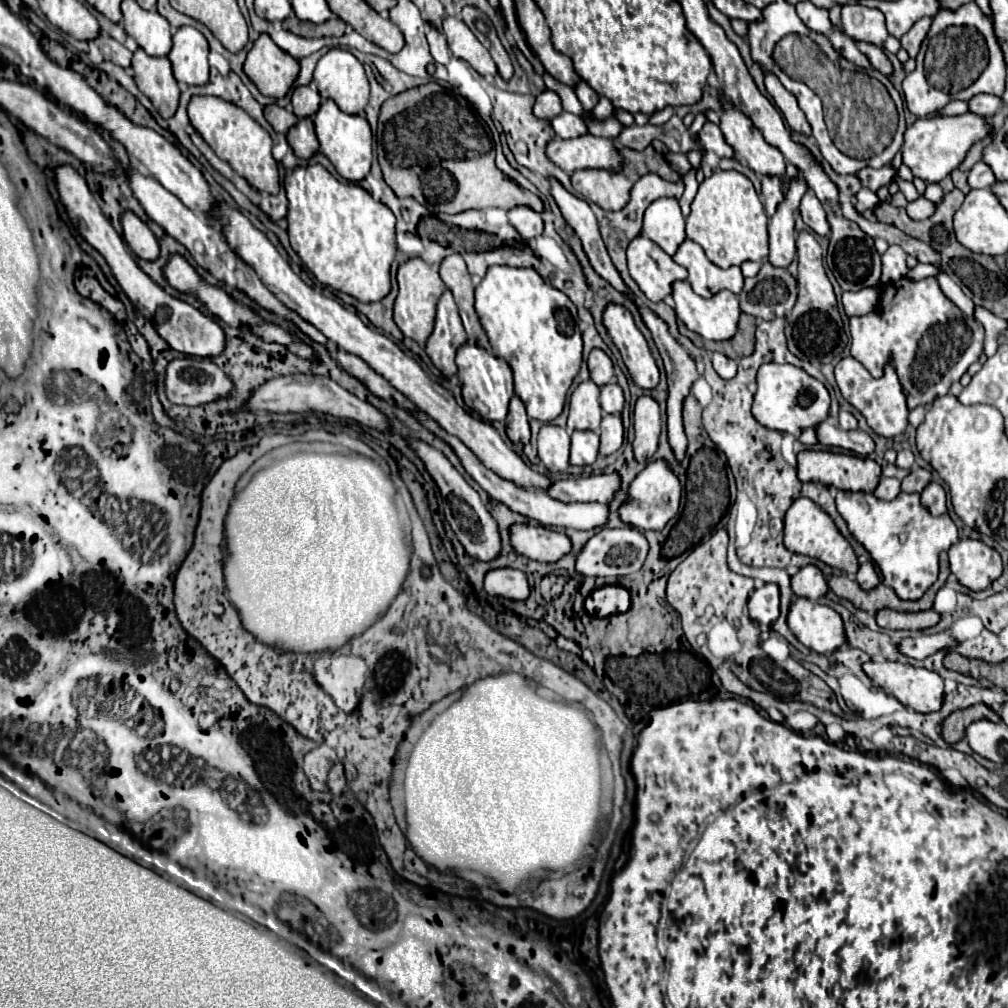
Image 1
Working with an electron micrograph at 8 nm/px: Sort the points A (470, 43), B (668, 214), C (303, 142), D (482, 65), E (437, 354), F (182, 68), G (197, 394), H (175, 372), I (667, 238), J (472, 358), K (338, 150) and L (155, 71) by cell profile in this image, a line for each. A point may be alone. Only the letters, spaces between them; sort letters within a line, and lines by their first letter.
A D
B I
C
E
F
G H
J
K
L

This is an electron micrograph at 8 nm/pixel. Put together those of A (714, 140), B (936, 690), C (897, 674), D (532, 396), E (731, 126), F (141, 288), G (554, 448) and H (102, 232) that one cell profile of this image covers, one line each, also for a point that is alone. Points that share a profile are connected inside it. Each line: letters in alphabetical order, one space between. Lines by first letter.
A
B C
D
E
F H
G

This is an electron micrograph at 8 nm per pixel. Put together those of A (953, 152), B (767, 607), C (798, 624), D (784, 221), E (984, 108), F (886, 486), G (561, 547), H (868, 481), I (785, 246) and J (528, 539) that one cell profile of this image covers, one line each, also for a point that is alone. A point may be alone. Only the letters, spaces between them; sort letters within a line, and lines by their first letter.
A
B
C
D I
E
F
G J
H

